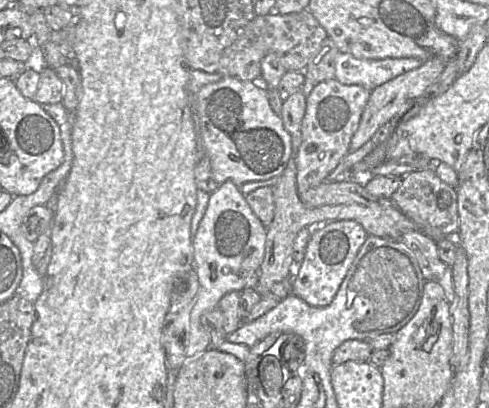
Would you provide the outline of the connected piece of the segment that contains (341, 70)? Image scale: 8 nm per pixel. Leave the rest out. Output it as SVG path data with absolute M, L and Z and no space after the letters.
M339 51L335 58L335 79L344 85L359 85L372 91L393 78L420 67L422 63L413 57L358 59Z

